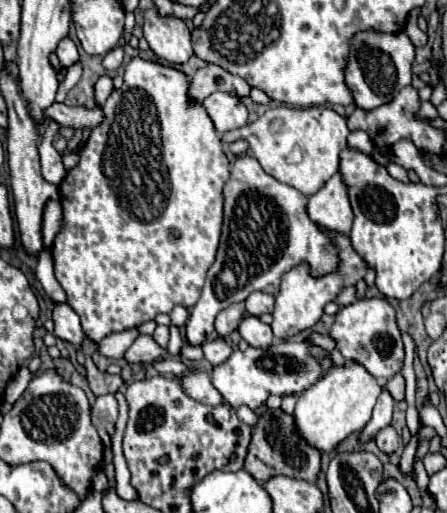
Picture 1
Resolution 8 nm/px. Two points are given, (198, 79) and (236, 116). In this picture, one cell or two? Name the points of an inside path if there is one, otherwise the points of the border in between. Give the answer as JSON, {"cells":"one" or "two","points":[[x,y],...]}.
{"cells":"two","points":[[202,102],[209,95],[211,95],[211,93],[216,93],[217,91],[232,93],[237,95],[237,97],[241,98]]}

